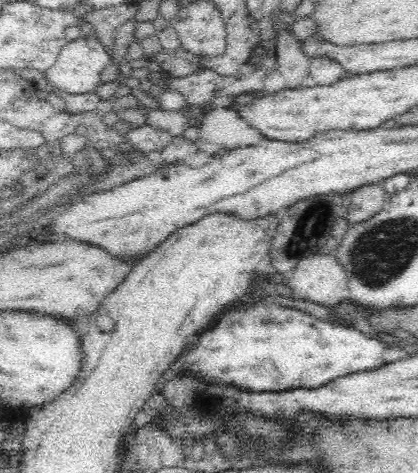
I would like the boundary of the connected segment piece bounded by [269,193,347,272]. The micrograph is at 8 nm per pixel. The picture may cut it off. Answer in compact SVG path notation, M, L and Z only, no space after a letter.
M332 193L326 196L309 196L294 204L284 216L280 216L280 226L276 230L276 236L272 238L269 248L270 262L276 272L292 270L302 256L312 255L318 248L326 246L326 240L330 238L330 230L338 220L344 216L347 197L344 194Z

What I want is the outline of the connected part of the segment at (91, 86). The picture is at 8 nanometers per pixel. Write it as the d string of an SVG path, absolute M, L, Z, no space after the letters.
M95 35L90 38L80 36L76 40L67 41L59 52L56 62L43 75L56 92L84 94L94 91L96 86L101 84L101 76L110 62L110 55Z

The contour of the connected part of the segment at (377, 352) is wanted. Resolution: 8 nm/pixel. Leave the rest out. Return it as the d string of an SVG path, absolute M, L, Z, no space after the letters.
M260 304L260 306L248 308L248 310L230 310L218 320L216 326L202 332L200 342L192 350L192 354L188 354L188 350L184 352L186 364L182 370L194 372L194 374L206 378L208 382L222 382L222 384L238 386L242 390L252 390L252 392L320 388L338 376L380 368L384 364L382 356L384 356L386 348L388 346L384 342L380 342L378 338L368 338L354 328L348 328L342 324L332 324L332 322L322 322L302 310L292 310L282 304Z

